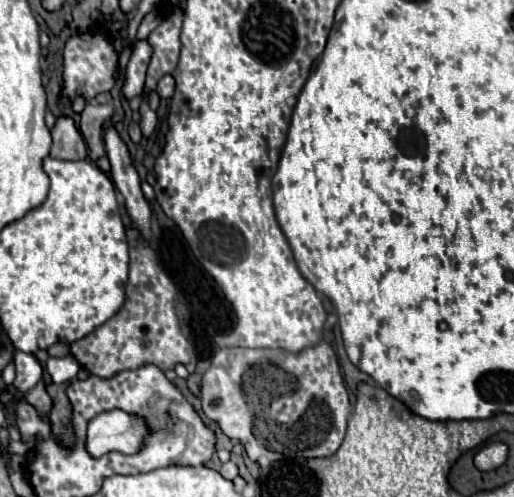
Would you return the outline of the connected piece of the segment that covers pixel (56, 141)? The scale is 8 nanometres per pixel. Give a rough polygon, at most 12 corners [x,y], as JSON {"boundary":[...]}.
{"boundary":[[59,118],[51,158],[85,160],[87,144],[71,118]]}

